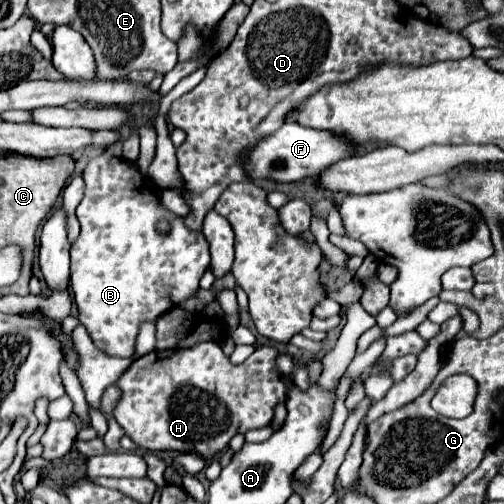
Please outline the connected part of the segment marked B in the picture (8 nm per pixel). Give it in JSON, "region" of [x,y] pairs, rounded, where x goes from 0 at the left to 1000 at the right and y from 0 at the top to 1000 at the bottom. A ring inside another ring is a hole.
{"region":[[[202,304],[183,315],[159,347],[171,363],[167,391],[151,415],[159,466],[139,494],[143,577],[155,629],[167,629],[167,649],[194,692],[222,708],[262,708],[282,641],[310,637],[325,617],[373,597],[393,581],[397,550],[417,526],[413,478],[405,474],[401,458],[373,454],[365,446],[365,431],[345,427],[317,403],[310,367],[298,351],[274,339],[270,323],[222,304]],[[321,431],[341,438],[341,458],[329,470],[317,470],[310,458],[313,435]]]}

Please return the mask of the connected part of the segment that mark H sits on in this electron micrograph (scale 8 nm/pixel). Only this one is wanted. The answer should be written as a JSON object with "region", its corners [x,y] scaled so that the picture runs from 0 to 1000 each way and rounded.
{"region":[[[397,677],[365,692],[298,696],[274,708],[230,756],[242,784],[226,808],[226,831],[282,891],[377,895],[401,903],[405,911],[421,911],[452,887],[452,875],[468,859],[488,859],[532,843],[544,827],[544,808],[567,792],[567,760],[548,728],[548,704],[552,696],[544,688],[520,685],[508,688],[508,696],[480,724],[460,724],[437,685],[421,677]]]}

